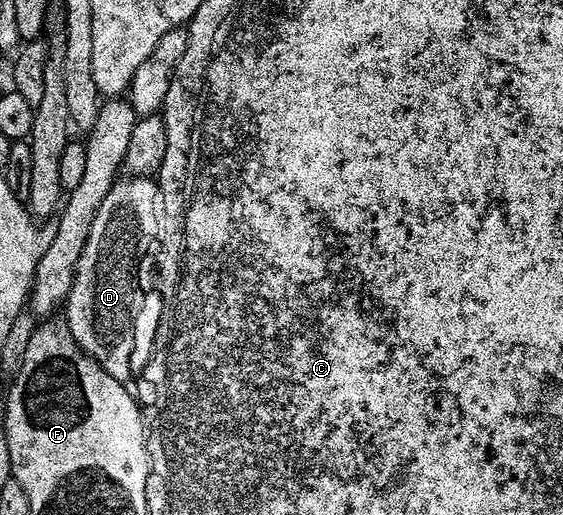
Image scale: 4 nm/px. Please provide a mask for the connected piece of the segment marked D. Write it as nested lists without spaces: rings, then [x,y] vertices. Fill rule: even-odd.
[[[126,176],[115,182],[104,196],[88,244],[80,252],[74,283],[64,303],[64,321],[76,344],[108,376],[126,382],[134,358],[134,265],[138,245],[160,234],[160,195],[158,183],[150,176]]]

